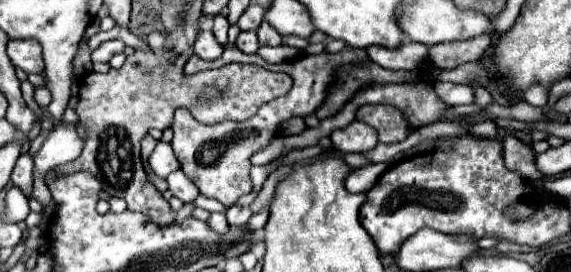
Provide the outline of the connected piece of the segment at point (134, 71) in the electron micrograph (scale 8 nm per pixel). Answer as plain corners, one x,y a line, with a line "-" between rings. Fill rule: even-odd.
135,51
131,57
127,57
125,65
121,69
111,69
109,73
87,73
83,77
83,83
79,87
79,101
75,107
75,113
79,117
79,127
87,131
87,141
83,147
83,153
63,165
57,167
57,171
91,171
103,185
103,191
107,191
113,197
125,199
129,211
139,211
147,215
153,223
159,227
175,223
173,211
169,203
161,197
161,193
151,187
147,181
147,175
143,171
141,155
139,155
139,143
143,135
149,131
149,127
169,127
173,113
177,107
187,107
195,113
195,117
203,123
219,123
223,119
243,121
255,115
255,111
275,99
285,95
287,91
219,91
215,99
201,101
203,91
203,79
201,73
197,75
183,75
183,57
173,57
169,51
163,55
163,61
159,61
153,51

